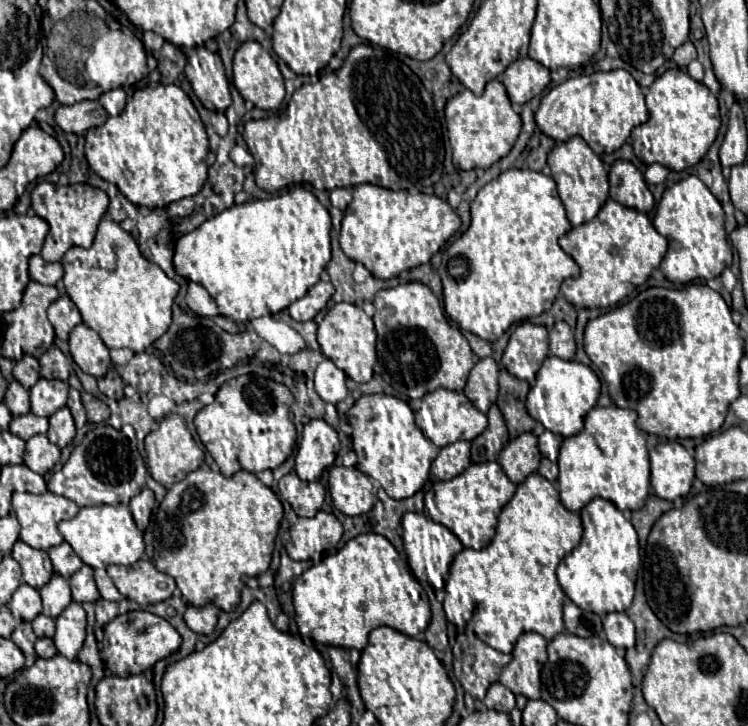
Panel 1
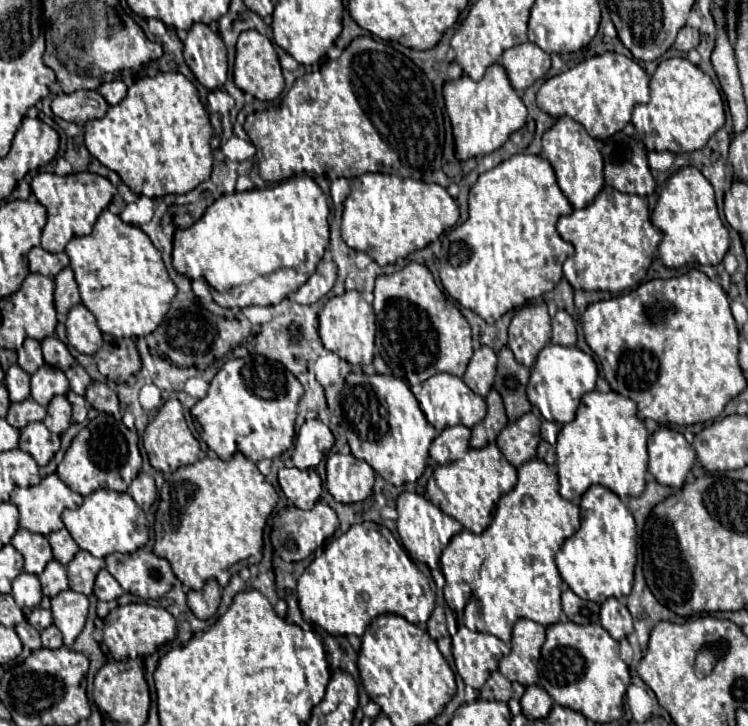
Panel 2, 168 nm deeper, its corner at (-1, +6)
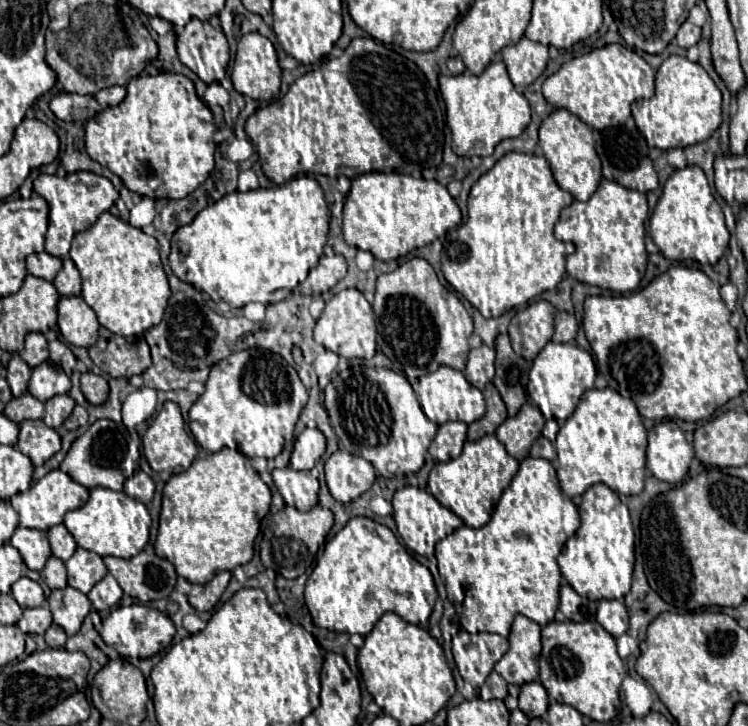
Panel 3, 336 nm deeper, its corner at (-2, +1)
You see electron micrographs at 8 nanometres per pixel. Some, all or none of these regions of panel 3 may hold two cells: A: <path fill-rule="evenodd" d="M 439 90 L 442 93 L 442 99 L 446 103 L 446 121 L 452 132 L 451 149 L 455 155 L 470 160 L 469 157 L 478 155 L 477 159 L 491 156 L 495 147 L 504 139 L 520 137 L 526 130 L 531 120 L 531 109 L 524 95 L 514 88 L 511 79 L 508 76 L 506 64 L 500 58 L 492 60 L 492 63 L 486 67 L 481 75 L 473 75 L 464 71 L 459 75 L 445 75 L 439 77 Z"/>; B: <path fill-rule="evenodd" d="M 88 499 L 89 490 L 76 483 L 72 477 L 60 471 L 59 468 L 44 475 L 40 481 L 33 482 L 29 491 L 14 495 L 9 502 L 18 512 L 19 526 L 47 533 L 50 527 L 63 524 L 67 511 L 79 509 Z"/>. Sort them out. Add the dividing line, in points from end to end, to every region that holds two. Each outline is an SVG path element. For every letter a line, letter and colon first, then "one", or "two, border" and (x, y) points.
A: one
B: one

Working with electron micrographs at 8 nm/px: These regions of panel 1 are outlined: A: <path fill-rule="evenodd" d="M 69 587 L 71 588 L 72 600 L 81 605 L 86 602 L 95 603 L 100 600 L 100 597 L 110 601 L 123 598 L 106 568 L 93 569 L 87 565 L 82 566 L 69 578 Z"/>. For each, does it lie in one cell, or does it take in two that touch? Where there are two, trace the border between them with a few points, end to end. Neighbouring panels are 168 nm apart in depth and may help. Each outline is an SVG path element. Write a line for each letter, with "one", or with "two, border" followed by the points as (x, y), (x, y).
A: two, border (94, 569), (92, 576), (101, 596)

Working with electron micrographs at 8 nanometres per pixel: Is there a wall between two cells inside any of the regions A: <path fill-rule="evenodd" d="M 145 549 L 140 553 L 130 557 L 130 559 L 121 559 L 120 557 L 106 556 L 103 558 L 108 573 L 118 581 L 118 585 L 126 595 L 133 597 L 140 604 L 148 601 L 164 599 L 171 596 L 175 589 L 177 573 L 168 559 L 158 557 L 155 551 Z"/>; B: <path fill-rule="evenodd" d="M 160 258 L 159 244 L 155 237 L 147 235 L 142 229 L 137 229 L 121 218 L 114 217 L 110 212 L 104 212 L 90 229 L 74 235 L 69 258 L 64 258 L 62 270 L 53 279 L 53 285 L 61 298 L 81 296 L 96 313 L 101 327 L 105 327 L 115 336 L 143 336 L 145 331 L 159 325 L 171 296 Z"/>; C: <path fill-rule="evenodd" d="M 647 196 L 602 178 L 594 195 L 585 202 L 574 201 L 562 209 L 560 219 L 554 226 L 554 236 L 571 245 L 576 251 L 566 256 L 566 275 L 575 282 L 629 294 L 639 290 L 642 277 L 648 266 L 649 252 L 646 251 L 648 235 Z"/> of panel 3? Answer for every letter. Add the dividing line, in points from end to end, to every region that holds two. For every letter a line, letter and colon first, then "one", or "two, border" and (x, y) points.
A: one
B: two, border (69, 257), (80, 276), (81, 295)
C: one

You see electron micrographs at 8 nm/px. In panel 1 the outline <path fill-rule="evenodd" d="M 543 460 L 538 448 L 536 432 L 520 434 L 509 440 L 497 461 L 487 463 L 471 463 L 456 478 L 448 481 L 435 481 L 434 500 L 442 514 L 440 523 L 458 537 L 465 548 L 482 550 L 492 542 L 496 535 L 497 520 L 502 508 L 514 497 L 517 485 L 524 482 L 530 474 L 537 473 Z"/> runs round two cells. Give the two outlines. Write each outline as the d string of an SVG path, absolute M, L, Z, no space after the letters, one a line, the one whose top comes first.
M525 432L509 440L497 458L498 464L514 485L524 482L530 474L537 473L541 460L543 456L538 448L536 432Z
M497 461L471 463L456 478L448 481L435 481L434 500L442 514L440 523L458 537L465 548L482 550L496 535L497 520L502 508L514 497L517 485L512 484Z

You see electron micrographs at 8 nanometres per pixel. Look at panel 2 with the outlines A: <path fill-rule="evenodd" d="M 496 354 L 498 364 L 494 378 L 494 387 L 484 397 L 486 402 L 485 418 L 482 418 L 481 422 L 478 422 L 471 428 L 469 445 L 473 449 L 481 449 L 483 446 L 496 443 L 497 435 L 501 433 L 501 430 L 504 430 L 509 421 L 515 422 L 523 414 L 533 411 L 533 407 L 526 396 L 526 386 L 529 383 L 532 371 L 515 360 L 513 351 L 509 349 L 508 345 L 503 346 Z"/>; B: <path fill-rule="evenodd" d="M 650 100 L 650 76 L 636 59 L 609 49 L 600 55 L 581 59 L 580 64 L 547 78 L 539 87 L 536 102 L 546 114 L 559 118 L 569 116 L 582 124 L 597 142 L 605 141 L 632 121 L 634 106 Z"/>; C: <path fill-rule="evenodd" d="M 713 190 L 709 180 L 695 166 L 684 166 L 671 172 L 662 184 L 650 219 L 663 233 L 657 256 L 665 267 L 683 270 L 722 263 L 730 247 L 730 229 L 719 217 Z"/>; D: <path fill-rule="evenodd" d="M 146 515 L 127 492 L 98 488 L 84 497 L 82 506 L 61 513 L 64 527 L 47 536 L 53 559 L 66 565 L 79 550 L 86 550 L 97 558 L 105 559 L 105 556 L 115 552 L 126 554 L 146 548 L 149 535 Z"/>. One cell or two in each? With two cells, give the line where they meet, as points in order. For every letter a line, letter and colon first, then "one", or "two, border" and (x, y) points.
A: two, border (494, 387), (503, 402), (505, 415), (510, 420)
B: one
C: one
D: two, border (63, 527), (72, 538), (80, 549)

